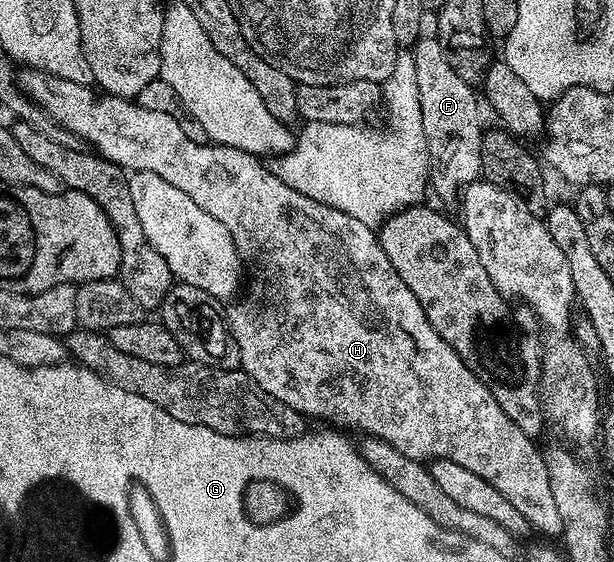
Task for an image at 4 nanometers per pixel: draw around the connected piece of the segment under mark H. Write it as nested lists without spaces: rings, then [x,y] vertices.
[[[26,68],[17,75],[17,84],[20,91],[33,103],[43,108],[50,119],[61,124],[66,131],[73,132],[83,143],[85,140],[88,143],[85,145],[91,146],[111,164],[119,164],[132,172],[149,172],[158,174],[158,178],[166,178],[166,182],[170,182],[170,186],[178,186],[178,190],[182,190],[182,194],[190,194],[190,198],[194,198],[194,202],[198,202],[198,206],[202,206],[202,210],[206,210],[206,214],[214,214],[214,218],[218,218],[218,222],[222,222],[226,226],[236,251],[240,253],[241,261],[246,265],[244,297],[242,297],[242,292],[239,299],[231,305],[231,307],[233,306],[232,316],[230,315],[232,336],[238,342],[240,368],[256,383],[257,388],[265,397],[273,396],[278,403],[289,404],[294,411],[301,412],[304,416],[325,420],[328,423],[325,425],[335,426],[337,429],[357,428],[360,434],[376,436],[382,442],[394,446],[394,450],[415,460],[458,462],[458,466],[464,467],[465,470],[471,470],[473,474],[478,474],[478,478],[486,478],[486,482],[490,482],[490,486],[494,486],[494,490],[498,490],[498,494],[502,494],[502,498],[506,498],[514,506],[514,510],[518,510],[518,514],[522,514],[522,518],[526,518],[528,525],[535,531],[537,528],[544,536],[556,537],[563,533],[562,514],[558,514],[558,506],[554,503],[554,490],[550,490],[548,462],[542,452],[536,449],[537,441],[533,437],[522,434],[522,430],[518,430],[518,426],[514,426],[514,422],[506,414],[506,410],[502,410],[502,406],[498,406],[494,394],[490,394],[487,386],[464,365],[460,355],[452,349],[452,345],[447,344],[440,337],[434,330],[434,326],[430,326],[418,298],[414,298],[414,294],[410,294],[410,288],[406,286],[406,282],[402,282],[402,278],[398,278],[394,266],[390,266],[390,258],[386,258],[386,254],[382,250],[377,233],[366,222],[358,222],[358,218],[350,218],[350,214],[346,214],[342,210],[331,208],[322,202],[314,202],[314,198],[306,198],[306,194],[302,194],[299,188],[282,182],[282,178],[278,178],[272,173],[271,167],[266,166],[261,157],[252,156],[248,152],[231,148],[225,144],[211,142],[195,144],[190,142],[190,138],[186,138],[186,134],[182,134],[182,126],[178,126],[178,122],[174,122],[174,118],[170,118],[170,114],[158,114],[158,110],[146,110],[131,99],[123,96],[110,96],[95,87],[87,88],[86,85],[79,84],[76,80],[63,80],[62,77],[56,75],[52,72]]]

